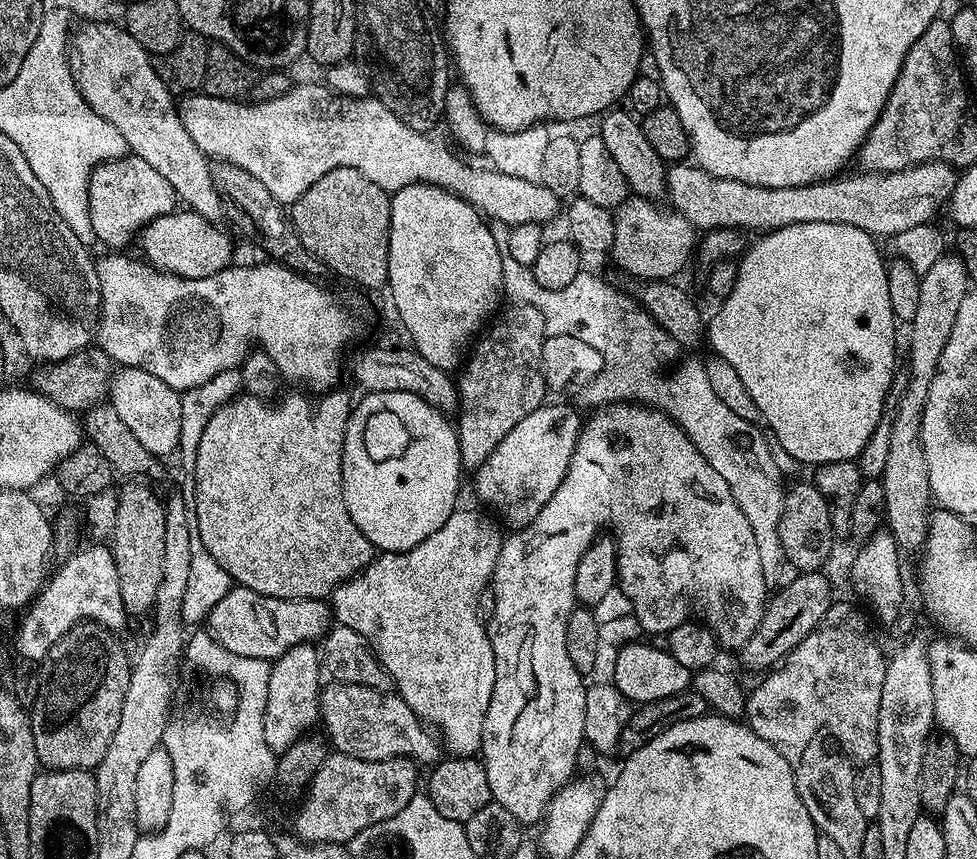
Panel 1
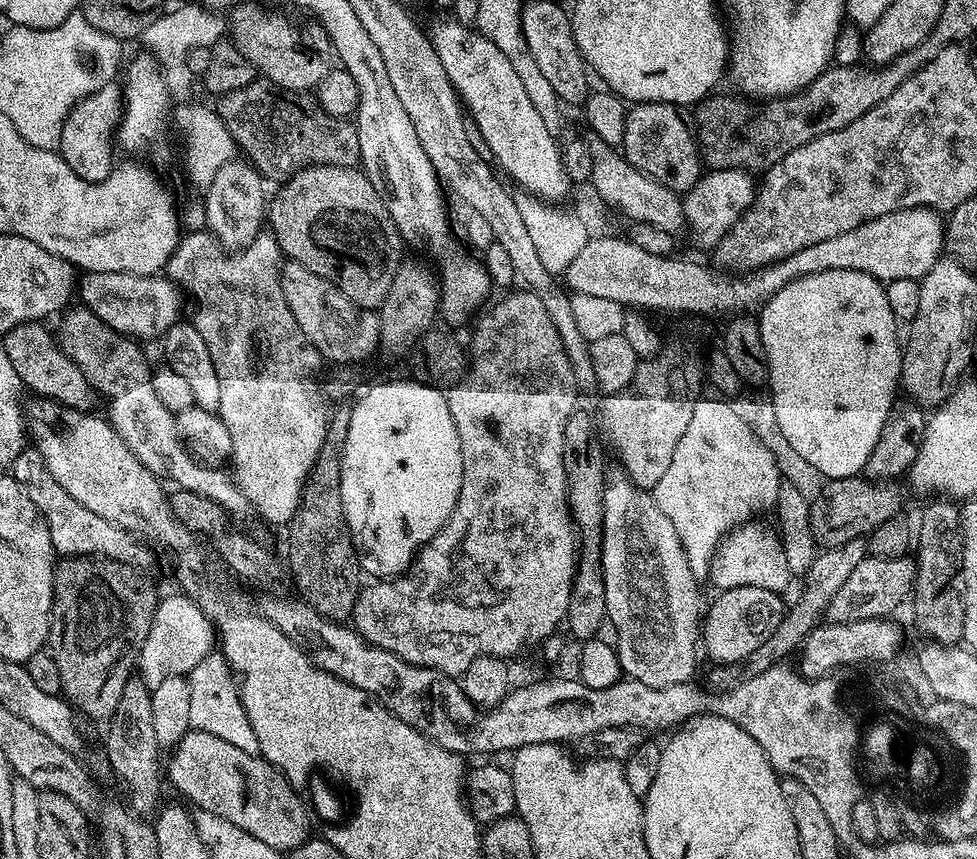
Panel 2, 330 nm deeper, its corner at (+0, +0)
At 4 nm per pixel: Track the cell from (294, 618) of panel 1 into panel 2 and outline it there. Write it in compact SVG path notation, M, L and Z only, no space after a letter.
M187 594L168 596L159 601L146 638L138 645L140 652L139 679L147 688L154 689L166 678L187 677L188 673L202 662L217 647L218 632L212 627L210 618Z

